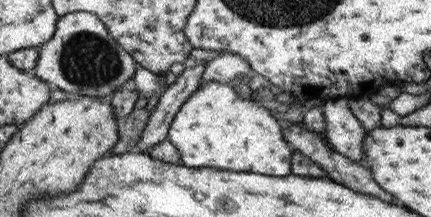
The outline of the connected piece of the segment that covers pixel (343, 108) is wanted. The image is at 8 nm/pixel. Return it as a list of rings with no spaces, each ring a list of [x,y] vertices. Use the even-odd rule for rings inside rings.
[[[349,97],[329,98],[322,106],[326,117],[326,140],[334,150],[354,161],[364,158],[365,138],[369,133],[349,107]]]

